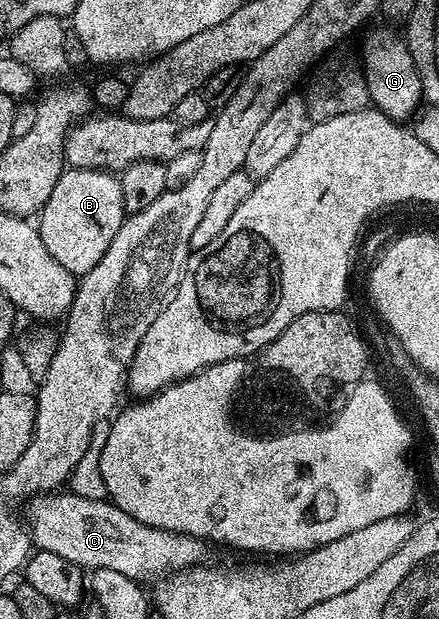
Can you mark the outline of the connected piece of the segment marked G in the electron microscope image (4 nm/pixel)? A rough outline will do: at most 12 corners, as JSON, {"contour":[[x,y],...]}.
{"contour":[[373,29],[361,67],[370,103],[407,122],[420,111],[421,78],[400,33]]}

